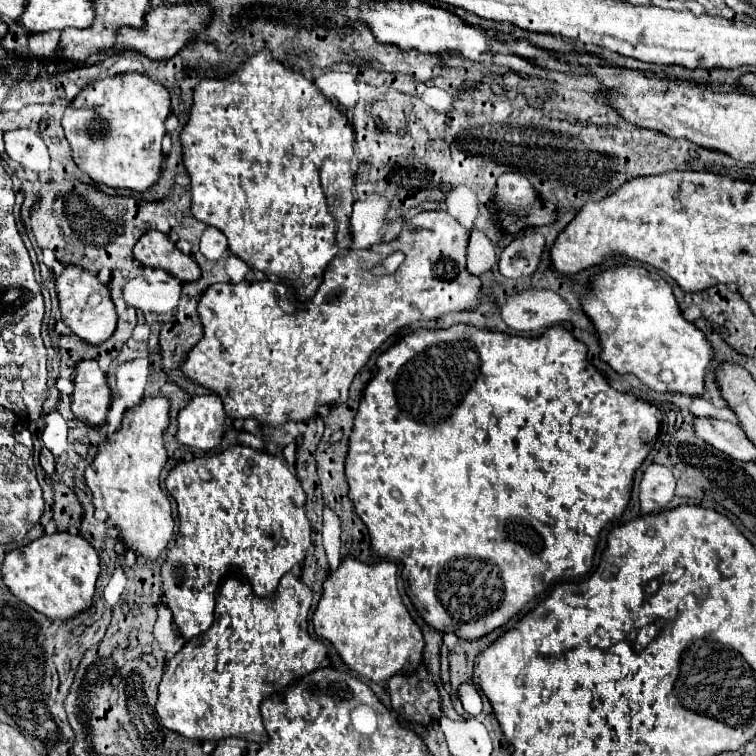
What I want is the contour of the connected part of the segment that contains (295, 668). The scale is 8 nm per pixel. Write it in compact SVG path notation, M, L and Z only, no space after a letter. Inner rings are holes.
M286 573L280 579L278 589L270 597L254 595L246 577L228 577L216 599L216 619L214 625L194 639L190 639L168 663L160 683L160 695L156 703L158 717L162 725L186 739L196 741L220 741L224 737L242 737L248 741L268 741L260 717L260 703L266 695L282 691L290 683L298 681L302 675L318 669L320 661L326 657L326 647L322 641L312 639L308 633L308 611L312 603L312 591Z

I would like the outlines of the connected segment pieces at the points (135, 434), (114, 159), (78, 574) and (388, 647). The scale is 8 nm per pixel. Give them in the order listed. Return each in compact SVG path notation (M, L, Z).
M164 397L142 399L140 405L124 415L122 429L102 441L96 459L86 467L86 483L94 495L94 507L108 513L120 539L136 553L140 563L160 559L174 533L172 507L158 483L160 471L166 465L162 433L168 423L168 401Z
M122 73L116 77L104 77L86 85L78 97L66 107L62 117L62 127L66 139L72 147L74 163L88 173L96 183L104 183L108 187L130 189L136 193L144 193L154 187L162 177L164 153L162 139L166 135L166 119L170 117L170 93L164 85L152 81L142 73Z
M56 531L54 535L42 535L34 539L32 543L12 549L2 565L4 583L8 589L26 605L36 609L38 613L50 617L50 619L70 619L76 613L88 609L92 605L92 597L96 591L96 579L100 573L100 557L96 549L80 535L70 535L66 531Z
M346 557L336 571L328 573L328 579L324 581L322 599L314 611L316 635L326 637L334 645L334 649L338 651L338 655L350 671L374 683L386 683L390 677L400 673L412 675L412 671L416 671L422 663L424 637L420 627L410 617L406 605L402 603L396 585L396 571L396 565L390 561L382 561L378 565L364 565L354 557Z

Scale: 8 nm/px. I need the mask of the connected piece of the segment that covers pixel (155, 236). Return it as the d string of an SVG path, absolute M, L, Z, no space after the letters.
M148 231L134 245L134 257L152 269L164 269L170 275L178 277L182 283L200 279L200 267L190 255L184 255L176 243L172 243L160 231Z

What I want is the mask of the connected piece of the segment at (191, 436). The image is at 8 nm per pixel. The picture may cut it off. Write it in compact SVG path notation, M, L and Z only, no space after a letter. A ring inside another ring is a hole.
M194 395L178 413L176 441L202 451L214 449L222 439L224 419L226 413L218 395Z

